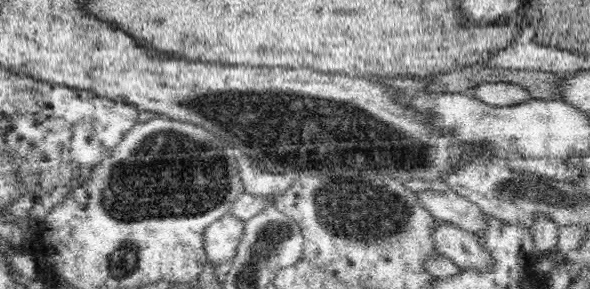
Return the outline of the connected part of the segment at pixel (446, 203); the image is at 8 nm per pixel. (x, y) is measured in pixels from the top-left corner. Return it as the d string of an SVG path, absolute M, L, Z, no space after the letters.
M421 190L419 195L421 202L431 210L437 220L446 222L449 226L462 228L477 237L489 228L487 215L481 207L453 190Z

